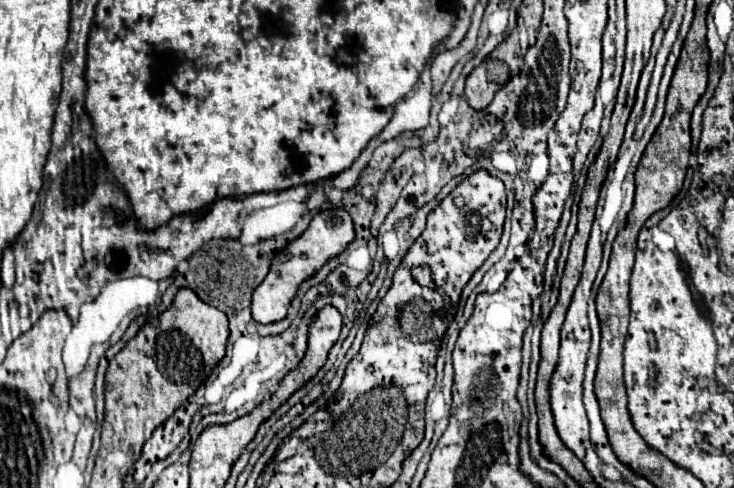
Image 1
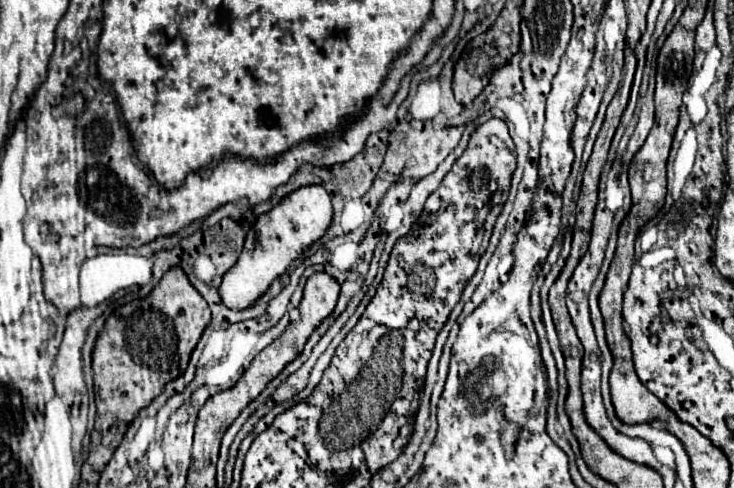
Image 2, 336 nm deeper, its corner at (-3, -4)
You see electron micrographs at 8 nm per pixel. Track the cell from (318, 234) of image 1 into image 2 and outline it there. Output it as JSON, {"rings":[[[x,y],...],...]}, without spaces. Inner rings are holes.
{"rings":[[[304,186],[290,196],[286,196],[268,214],[258,216],[254,228],[246,238],[246,246],[218,288],[222,302],[232,310],[244,310],[256,304],[256,300],[268,292],[270,284],[280,278],[294,260],[302,256],[314,242],[318,242],[332,224],[334,208],[324,186]]]}

